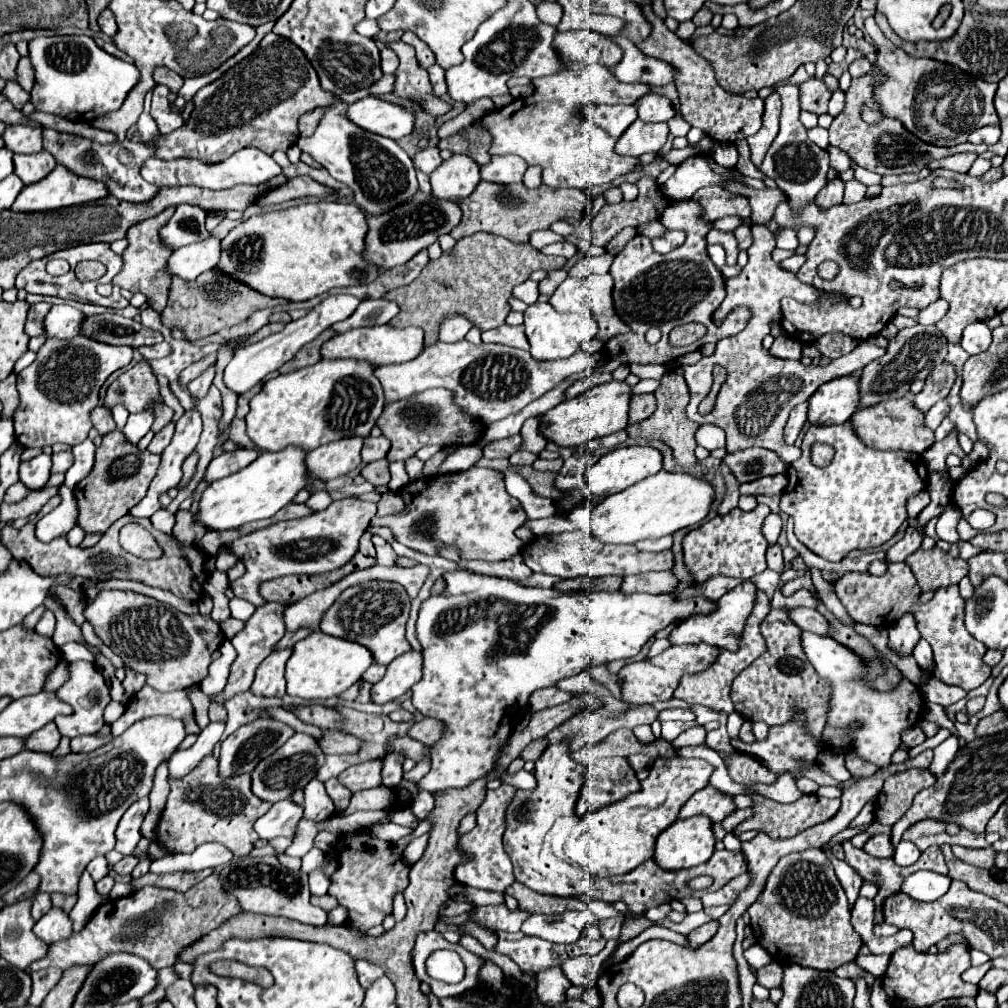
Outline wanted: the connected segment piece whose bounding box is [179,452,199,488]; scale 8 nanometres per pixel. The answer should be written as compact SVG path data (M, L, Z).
M191 452L191 456L187 456L187 460L183 462L183 478L181 478L181 484L179 484L181 488L185 488L189 484L189 480L193 478L197 462L199 462L199 454L197 452Z

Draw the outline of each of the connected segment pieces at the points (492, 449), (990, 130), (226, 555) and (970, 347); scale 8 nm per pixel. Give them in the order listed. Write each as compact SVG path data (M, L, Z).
M521 434L503 438L503 440L495 440L485 446L485 458L509 458L521 450L521 444L523 444Z
M983 126L983 128L977 128L969 134L969 142L973 144L995 144L1001 136L1001 128L999 126Z
M221 546L219 548L219 552L217 552L217 562L215 562L215 566L217 566L217 570L223 570L223 572L227 572L235 562L237 562L239 558L227 548L227 546Z
M971 324L963 330L963 338L961 338L961 348L967 354L981 354L983 350L987 350L991 344L991 330L985 324Z

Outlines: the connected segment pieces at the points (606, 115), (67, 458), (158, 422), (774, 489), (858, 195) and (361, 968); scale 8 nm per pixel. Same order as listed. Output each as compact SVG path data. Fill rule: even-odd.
M613 104L613 106L583 106L581 108L583 118L591 120L611 136L619 138L635 120L637 120L637 110L635 106L623 106L623 104Z
M57 452L53 454L53 472L67 472L73 466L73 454L67 452Z
M159 402L157 404L157 408L155 408L155 422L153 422L153 432L159 432L167 422L171 422L171 418L173 418L173 410L169 408L169 406L165 406L163 402Z
M778 474L775 476L765 476L759 480L749 483L743 483L740 486L740 493L742 495L758 496L764 494L766 496L778 495L785 490L788 480L785 474Z
M852 179L848 181L848 188L846 188L846 197L843 199L843 203L851 204L857 203L865 198L867 186Z
M357 962L357 974L359 974L359 982L361 982L361 986L367 990L369 988L369 984L373 982L373 980L377 980L379 976L383 976L383 972L381 972L381 968L379 966L375 966L375 964L369 964L369 962Z

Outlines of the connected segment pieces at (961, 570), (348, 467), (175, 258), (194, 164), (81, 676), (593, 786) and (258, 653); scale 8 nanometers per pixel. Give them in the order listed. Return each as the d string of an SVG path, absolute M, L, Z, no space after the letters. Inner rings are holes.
M937 546L931 550L919 548L911 556L907 556L905 564L915 574L923 592L937 590L937 588L951 586L951 584L959 584L959 580L963 576L967 576L967 572L969 572L967 560L953 558L947 552L939 550Z
M351 436L323 444L307 454L307 464L319 480L333 480L353 472L361 464L363 438Z
M209 236L203 242L177 248L169 258L167 270L183 280L195 280L201 272L213 268L219 262L219 252L221 252L221 238Z
M243 148L239 152L235 152L231 158L219 162L219 164L203 164L199 160L189 160L189 158L179 158L179 160L159 160L157 156L149 158L143 168L141 168L141 176L157 186L187 186L187 184L195 184L201 188L209 188L209 190L219 190L219 188L231 188L237 184L265 184L271 178L279 176L283 170L281 166L267 156L265 152L257 150L257 148Z
M71 662L69 672L71 672L71 678L57 690L57 698L67 702L73 708L73 714L57 716L55 724L61 732L61 736L67 736L67 738L75 738L75 736L83 736L83 734L97 734L99 728L103 728L103 724L105 724L103 710L111 702L105 680L99 674L99 670L89 662Z
M605 758L595 766L587 768L583 788L579 790L579 800L575 804L575 814L583 816L611 802L617 802L633 792L639 792L639 780L627 758ZM589 772L595 772L589 778Z
M267 602L267 604L259 606L255 610L255 614L245 622L245 628L229 640L233 644L233 648L239 648L239 654L237 654L237 660L233 662L233 666L231 666L231 674L229 674L229 682L227 682L225 690L221 694L213 696L211 700L223 704L227 698L231 698L231 696L235 696L235 694L245 692L245 690L251 688L251 682L253 682L257 666L261 664L261 660L265 660L267 654L271 654L271 650L275 648L275 644L285 634L285 628L283 628L283 608L287 608L287 604Z

